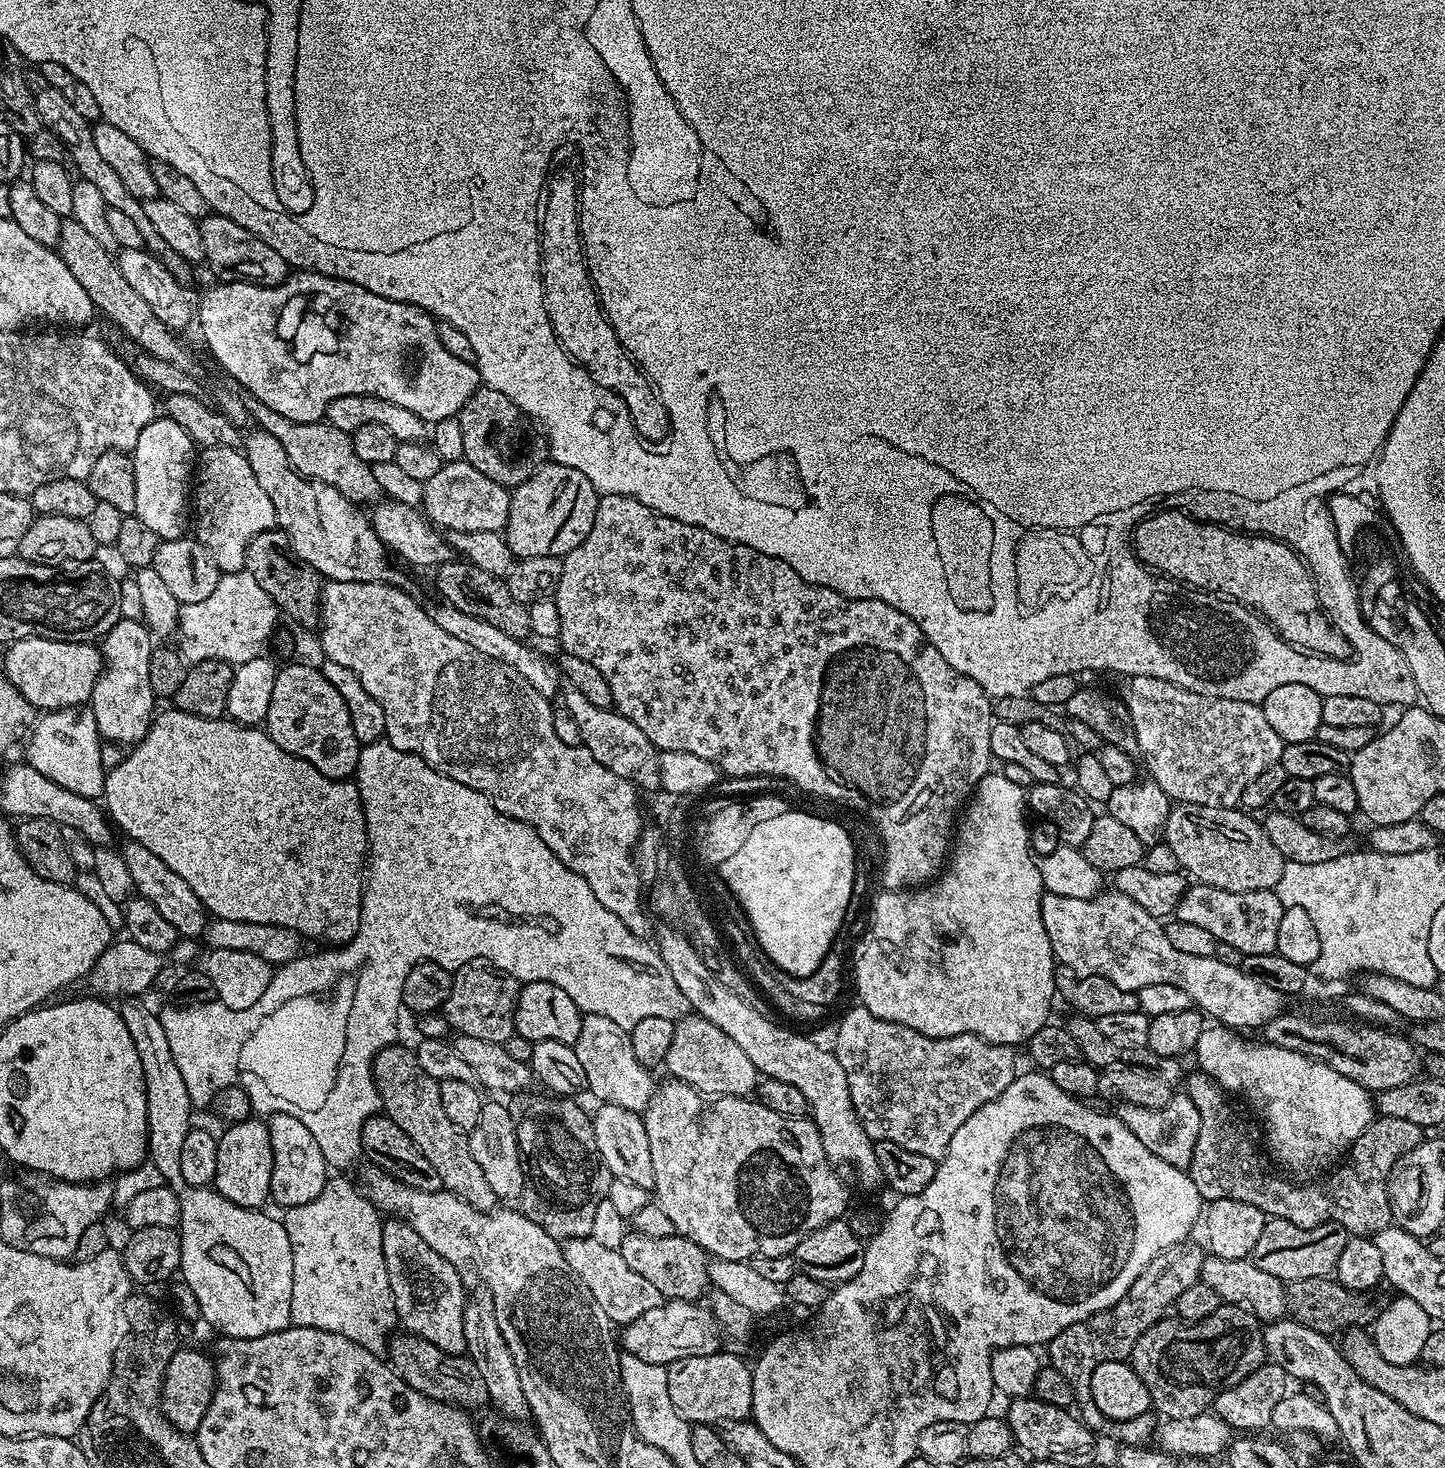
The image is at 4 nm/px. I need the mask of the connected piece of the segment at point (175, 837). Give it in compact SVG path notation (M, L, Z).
M169 707L169 712L161 711L159 715L153 719L152 725L148 727L148 732L137 742L131 749L132 752L125 758L121 764L116 764L107 769L104 777L104 795L103 803L106 805L106 811L114 821L115 827L120 828L123 834L129 840L137 840L142 846L146 846L146 850L151 850L153 854L158 854L158 858L162 858L162 862L166 862L166 866L170 866L170 870L174 870L174 874L182 874L182 878L186 878L186 882L190 882L190 890L194 890L194 894L198 894L198 898L204 903L209 913L219 920L226 921L248 921L258 922L260 925L278 925L283 928L292 928L299 932L301 937L322 938L332 944L332 946L342 946L356 936L357 930L360 928L360 910L361 898L363 896L364 873L366 870L367 848L368 848L368 829L365 826L364 806L361 802L361 794L356 788L355 783L348 780L332 780L328 776L319 772L312 764L307 764L304 760L299 760L296 756L292 756L286 750L282 750L271 738L268 737L267 731L260 726L245 726L235 722L231 718L217 718L211 720L205 716L195 716L189 712L184 712L181 708Z

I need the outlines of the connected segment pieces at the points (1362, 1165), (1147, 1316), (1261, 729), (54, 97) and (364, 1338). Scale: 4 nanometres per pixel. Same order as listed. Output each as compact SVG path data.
M1202 1070L1195 1071L1196 1072L1189 1071L1187 1075L1185 1075L1182 1081L1182 1091L1185 1092L1190 1098L1190 1102L1194 1102L1194 1106L1198 1106L1198 1110L1200 1111L1200 1130L1198 1132L1198 1142L1194 1146L1194 1158L1189 1162L1186 1171L1188 1177L1194 1182L1194 1186L1198 1186L1198 1192L1200 1194L1201 1201L1211 1202L1214 1200L1221 1200L1222 1198L1234 1198L1238 1202L1250 1202L1250 1206L1258 1206L1258 1210L1262 1210L1265 1214L1265 1217L1285 1220L1294 1226L1313 1228L1319 1224L1331 1222L1333 1224L1341 1224L1341 1226L1353 1236L1367 1236L1369 1238L1375 1237L1378 1230L1387 1228L1393 1223L1392 1207L1390 1206L1390 1198L1388 1197L1388 1179L1392 1177L1392 1170L1399 1165L1402 1157L1405 1156L1410 1150L1414 1150L1417 1146L1419 1146L1420 1141L1425 1139L1425 1129L1414 1126L1414 1122L1405 1122L1402 1118L1390 1118L1389 1116L1377 1115L1375 1119L1373 1119L1372 1125L1370 1125L1369 1128L1367 1128L1366 1131L1362 1133L1362 1135L1359 1136L1356 1141L1353 1142L1352 1147L1348 1149L1342 1170L1338 1170L1337 1172L1331 1173L1331 1175L1329 1175L1327 1178L1321 1179L1324 1180L1321 1182L1321 1184L1312 1184L1316 1182L1296 1183L1291 1179L1285 1178L1283 1175L1273 1174L1267 1172L1266 1170L1256 1168L1256 1160L1252 1160L1252 1156L1248 1156L1248 1148L1244 1148L1244 1144L1240 1144L1240 1140L1244 1140L1244 1136L1240 1136L1240 1132L1236 1132L1236 1128L1232 1128L1232 1115L1237 1113L1237 1109L1233 1107L1233 1105L1228 1105L1227 1099L1229 1099L1229 1097L1226 1095L1225 1090L1223 1090L1220 1085L1212 1079L1212 1077L1207 1076Z
M1191 1239L1181 1240L1179 1244L1170 1246L1164 1252L1160 1252L1142 1274L1126 1290L1126 1294L1112 1308L1105 1312L1094 1314L1058 1334L1048 1341L1046 1351L1050 1359L1051 1367L1060 1371L1062 1378L1072 1384L1072 1394L1077 1405L1091 1409L1091 1375L1098 1366L1107 1360L1127 1361L1132 1355L1134 1346L1150 1326L1165 1319L1176 1300L1182 1294L1182 1290L1190 1290L1200 1280L1200 1271L1206 1252L1203 1247L1192 1244Z
M1133 676L1127 681L1127 684L1128 696L1126 695L1126 703L1130 710L1130 718L1134 722L1136 747L1139 755L1144 755L1144 764L1148 767L1147 775L1158 786L1162 786L1162 790L1168 795L1169 800L1182 804L1197 804L1198 806L1235 808L1240 804L1242 790L1246 790L1246 785L1254 782L1254 778L1258 778L1258 774L1262 774L1262 770L1270 770L1270 766L1280 763L1280 755L1285 742L1282 738L1278 738L1278 734L1274 734L1270 722L1266 722L1266 714L1260 704L1194 694L1194 690L1186 690L1174 682L1166 682L1162 678L1150 678L1149 676Z
M29 71L27 78L28 85L32 91L32 97L34 98L34 106L40 115L41 125L43 125L47 131L49 128L49 130L68 147L65 148L66 154L70 158L74 158L74 166L76 167L79 179L92 183L92 185L101 192L102 198L108 203L109 208L122 210L122 214L127 214L129 218L133 219L134 226L138 226L138 232L142 234L147 249L155 253L157 259L168 268L170 274L172 274L176 280L181 282L187 281L186 278L190 264L176 254L174 250L170 250L166 242L158 236L153 230L150 220L146 218L146 214L143 213L142 201L138 198L134 198L134 194L130 194L130 190L126 190L125 184L118 178L118 173L102 159L100 151L94 146L94 134L92 133L90 120L87 120L87 118L72 105L71 98L68 97L58 85L51 84L40 72L43 71Z
M332 1178L318 1198L287 1209L282 1219L294 1250L294 1290L290 1298L292 1324L297 1328L330 1330L330 1334L342 1334L366 1350L383 1353L383 1348L385 1351L390 1337L397 1331L398 1321L394 1294L390 1290L390 1274L386 1274L382 1248L384 1220L380 1209L350 1181Z

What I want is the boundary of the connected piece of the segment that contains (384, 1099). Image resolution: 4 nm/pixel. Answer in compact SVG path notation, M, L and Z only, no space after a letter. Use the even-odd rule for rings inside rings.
M397 1042L377 1052L372 1063L372 1076L376 1080L383 1111L398 1122L398 1126L402 1126L402 1131L410 1137L410 1142L422 1150L426 1162L430 1162L430 1166L438 1171L445 1191L470 1202L470 1206L478 1210L492 1212L498 1204L496 1195L486 1183L478 1162L474 1162L474 1154L470 1154L467 1135L456 1128L450 1118L446 1118L440 1081L430 1078L430 1074L422 1070L415 1051L411 1047L403 1048L402 1044Z

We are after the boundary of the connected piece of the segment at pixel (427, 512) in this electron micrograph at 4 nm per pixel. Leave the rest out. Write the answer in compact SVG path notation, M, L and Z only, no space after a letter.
M465 459L444 462L441 469L423 485L422 512L437 529L477 534L503 533L510 514L509 489L486 478Z

